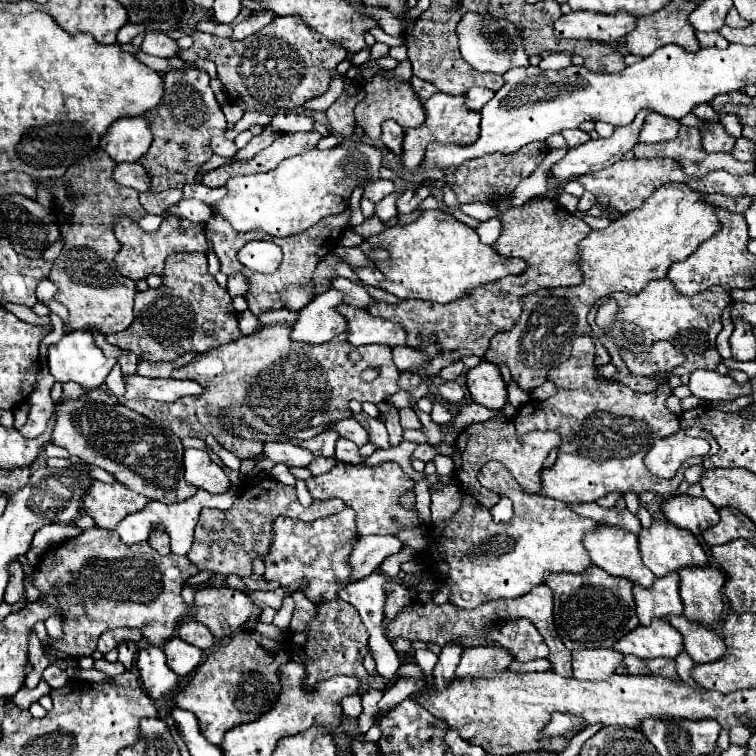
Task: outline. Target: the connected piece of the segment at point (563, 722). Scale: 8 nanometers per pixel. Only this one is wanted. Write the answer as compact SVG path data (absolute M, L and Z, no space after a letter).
M554 714L550 722L544 728L544 736L574 736L580 730L586 728L586 720L582 716L570 716L570 714Z

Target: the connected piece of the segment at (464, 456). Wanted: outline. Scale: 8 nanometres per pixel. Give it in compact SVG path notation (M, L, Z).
M492 418L492 420L486 420L486 422L478 422L478 424L470 424L468 428L464 428L456 440L456 448L454 448L454 464L456 464L456 480L460 486L464 488L470 488L470 494L476 492L476 488L480 488L478 480L476 480L476 474L478 470L490 462L490 460L496 460L496 462L502 462L510 474L516 478L516 482L524 488L524 490L530 490L530 492L536 492L542 484L540 484L540 470L542 470L542 464L546 460L546 456L550 454L552 448L558 448L560 446L560 436L558 432L528 432L522 436L516 434L514 430L514 424L506 418Z

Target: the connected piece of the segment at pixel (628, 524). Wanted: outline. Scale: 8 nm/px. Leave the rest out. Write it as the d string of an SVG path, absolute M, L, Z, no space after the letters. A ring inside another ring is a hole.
M592 502L592 504L574 504L572 510L580 516L592 518L600 524L618 526L618 528L624 528L624 530L634 532L634 534L640 532L640 520L628 508L602 508L602 506Z

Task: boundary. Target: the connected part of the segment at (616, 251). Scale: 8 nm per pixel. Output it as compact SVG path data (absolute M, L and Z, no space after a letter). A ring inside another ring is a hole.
M666 184L666 186L658 188L658 192L654 192L642 208L638 208L630 214L622 214L620 218L612 220L606 230L590 232L584 240L578 242L578 250L580 250L578 266L584 276L582 284L568 286L568 288L556 288L556 290L540 290L536 294L526 296L524 298L524 312L522 312L518 324L510 332L496 334L490 342L490 348L484 358L494 364L508 366L512 372L512 378L516 380L516 384L522 390L524 388L534 390L540 384L544 384L548 370L556 368L566 358L570 358L572 340L582 334L591 334L586 316L598 300L608 298L612 292L638 294L646 286L646 282L650 282L654 278L656 280L666 278L670 264L686 260L692 252L696 252L696 248L702 242L706 242L708 238L714 236L714 232L718 232L720 222L716 218L716 208L700 202L700 196L704 196L704 194L690 190L686 184Z

